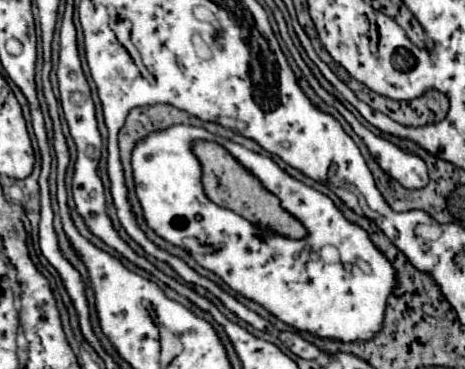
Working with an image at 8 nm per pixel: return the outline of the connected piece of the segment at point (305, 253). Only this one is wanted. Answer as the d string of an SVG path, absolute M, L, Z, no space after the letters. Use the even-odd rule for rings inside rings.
M170 126L158 134L150 134L138 142L132 152L132 170L136 194L144 208L144 218L150 228L164 240L182 246L184 238L196 238L202 244L216 244L220 248L208 254L196 254L198 262L218 274L232 290L262 304L282 322L322 338L338 338L342 342L372 338L380 328L386 298L394 288L394 268L386 256L372 244L368 234L350 224L334 202L322 192L290 176L290 194L284 192L288 174L268 156L246 150L244 146L220 138L196 126ZM208 140L224 146L260 184L280 200L280 206L290 212L306 228L302 240L286 238L270 228L258 228L234 214L232 210L216 206L202 188L201 163L192 152L192 144ZM332 244L340 252L336 264L326 264L320 258L320 248ZM378 306L378 316L374 314Z

